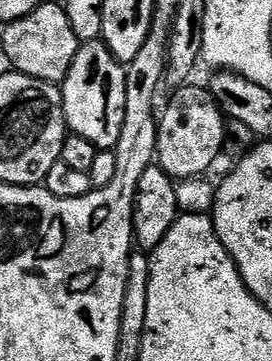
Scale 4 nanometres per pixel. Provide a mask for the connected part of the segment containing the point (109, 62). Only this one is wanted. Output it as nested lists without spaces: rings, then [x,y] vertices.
[[[103,40],[86,41],[74,55],[74,63],[70,63],[70,71],[62,83],[64,95],[64,123],[75,136],[90,139],[99,150],[115,150],[118,135],[122,135],[122,122],[126,120],[126,68],[109,51]]]

